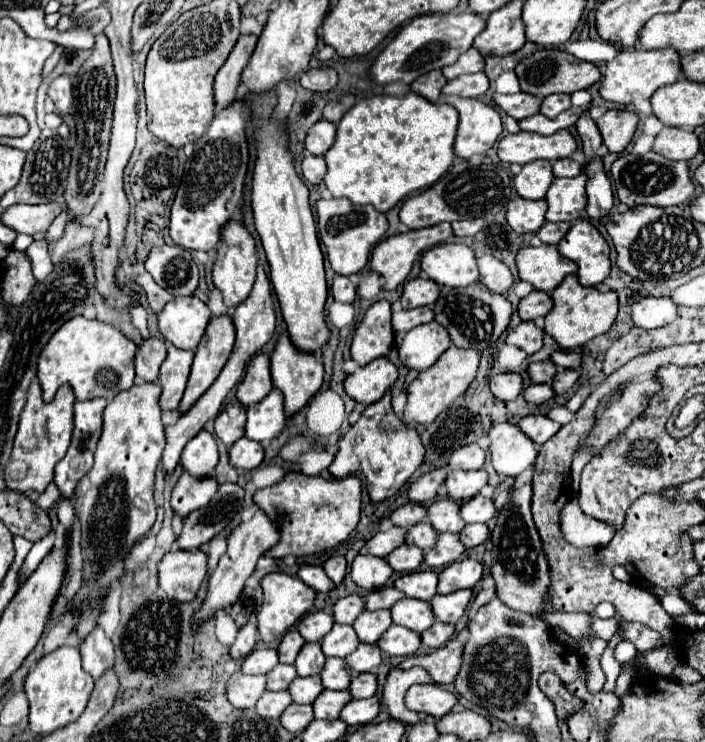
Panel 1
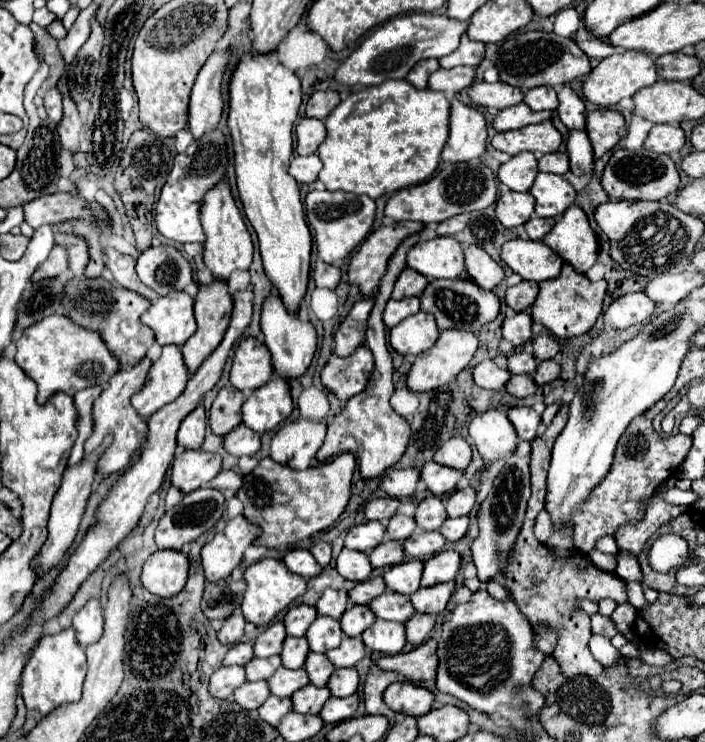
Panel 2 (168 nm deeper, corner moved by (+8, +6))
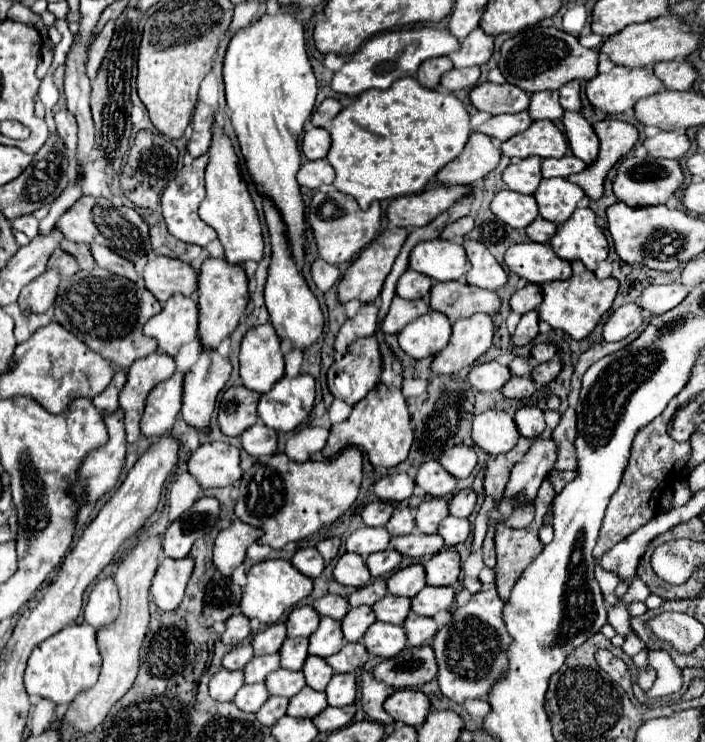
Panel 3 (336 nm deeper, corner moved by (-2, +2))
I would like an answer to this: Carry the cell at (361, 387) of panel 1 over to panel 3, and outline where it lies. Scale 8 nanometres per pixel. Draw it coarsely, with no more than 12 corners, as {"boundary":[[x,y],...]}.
{"boundary":[[375,336],[355,340],[333,362],[327,386],[357,404],[381,376]]}

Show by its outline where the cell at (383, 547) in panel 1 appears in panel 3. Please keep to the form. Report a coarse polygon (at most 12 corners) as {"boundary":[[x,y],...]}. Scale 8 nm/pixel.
{"boundary":[[361,526],[349,536],[347,552],[367,558],[389,548],[387,528]]}

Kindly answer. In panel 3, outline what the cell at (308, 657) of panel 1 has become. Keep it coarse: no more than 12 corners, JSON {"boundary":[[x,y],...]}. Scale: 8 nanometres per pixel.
{"boundary":[[287,638],[279,650],[281,666],[301,670],[307,638]]}

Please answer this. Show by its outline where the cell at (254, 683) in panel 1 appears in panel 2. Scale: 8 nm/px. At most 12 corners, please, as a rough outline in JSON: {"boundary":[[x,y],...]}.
{"boundary":[[221,666],[209,680],[209,694],[231,700],[245,682],[243,666]]}

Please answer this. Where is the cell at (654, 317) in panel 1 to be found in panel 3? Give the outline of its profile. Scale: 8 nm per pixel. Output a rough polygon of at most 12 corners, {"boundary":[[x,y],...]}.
{"boundary":[[639,304],[617,308],[603,338],[617,342],[641,328],[645,322]]}

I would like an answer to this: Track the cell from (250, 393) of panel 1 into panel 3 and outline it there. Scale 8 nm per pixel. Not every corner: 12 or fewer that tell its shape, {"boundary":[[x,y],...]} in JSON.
{"boundary":[[271,324],[245,334],[243,384],[259,394],[283,378],[285,360]]}

